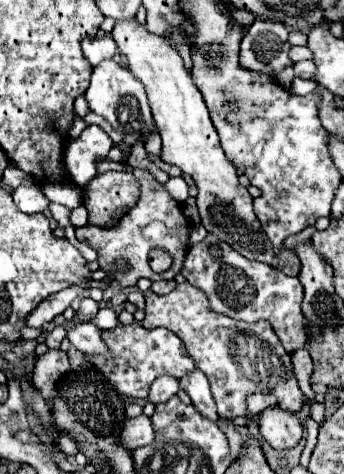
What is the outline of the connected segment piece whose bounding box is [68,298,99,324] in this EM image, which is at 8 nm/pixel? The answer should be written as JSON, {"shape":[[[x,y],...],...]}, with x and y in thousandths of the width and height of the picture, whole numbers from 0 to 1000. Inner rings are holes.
{"shape":[[[244,629],[244,633],[233,637],[233,650],[221,654],[221,671],[233,671],[233,675],[215,675],[215,671],[209,671],[209,675],[198,675],[198,684],[203,684],[203,679],[262,679],[285,656],[285,637],[267,633],[267,629]]]}

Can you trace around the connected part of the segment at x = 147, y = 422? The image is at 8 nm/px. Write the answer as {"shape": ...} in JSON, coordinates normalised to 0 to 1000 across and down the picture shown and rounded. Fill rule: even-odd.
{"shape":[[[407,873],[395,882],[378,882],[360,890],[360,911],[355,911],[355,928],[378,949],[395,949],[407,941],[442,937],[453,924],[442,886],[424,873]]]}

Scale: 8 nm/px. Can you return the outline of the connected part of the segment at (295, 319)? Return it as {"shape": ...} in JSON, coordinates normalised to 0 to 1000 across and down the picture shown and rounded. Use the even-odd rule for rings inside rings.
{"shape":[[[605,494],[581,515],[547,527],[529,561],[529,582],[558,603],[599,616],[616,658],[698,671],[709,679],[785,679],[831,743],[849,747],[895,726],[890,684],[878,667],[884,608],[860,582],[831,582],[808,565],[762,553],[733,553],[674,527],[657,511],[628,506],[628,498],[616,494]]]}

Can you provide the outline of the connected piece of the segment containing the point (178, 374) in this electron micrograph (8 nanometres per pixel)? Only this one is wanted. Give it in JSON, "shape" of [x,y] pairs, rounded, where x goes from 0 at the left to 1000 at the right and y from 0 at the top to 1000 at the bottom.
{"shape":[[[343,684],[343,692],[331,692],[326,700],[297,700],[302,722],[314,726],[314,734],[326,734],[326,759],[302,755],[302,751],[267,751],[267,768],[273,776],[291,776],[314,802],[326,802],[326,810],[337,810],[337,823],[355,827],[355,835],[384,835],[384,840],[424,840],[430,835],[430,819],[442,810],[442,802],[465,789],[494,789],[506,797],[529,797],[535,789],[552,789],[570,781],[570,768],[558,759],[558,751],[547,747],[541,730],[529,726],[529,717],[517,717],[517,709],[506,709],[500,700],[488,700],[483,692],[448,692],[448,696],[424,696],[407,684]]]}

